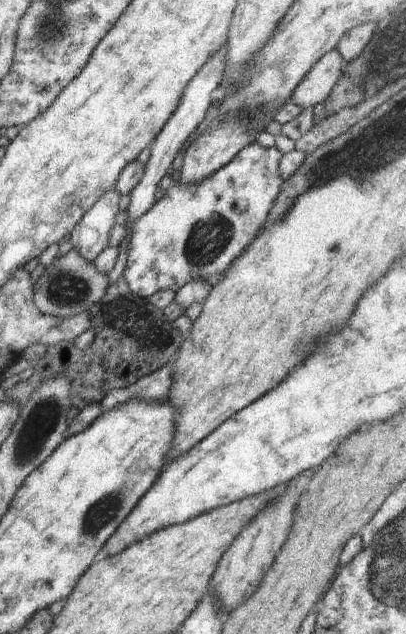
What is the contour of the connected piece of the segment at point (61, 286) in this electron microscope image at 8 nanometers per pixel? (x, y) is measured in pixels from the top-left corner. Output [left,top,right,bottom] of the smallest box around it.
[33,249,108,318]

